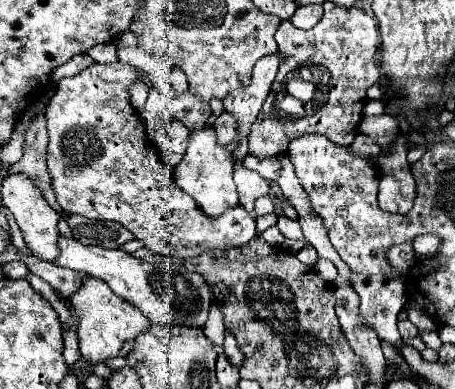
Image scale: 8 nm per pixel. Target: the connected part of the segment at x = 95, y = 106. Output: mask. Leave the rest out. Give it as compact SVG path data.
M114 61L114 63L92 63L88 69L80 71L78 75L74 77L68 77L68 79L62 79L56 87L56 93L52 95L52 99L48 101L46 105L46 127L50 131L50 141L48 141L48 171L52 175L52 189L56 193L56 201L60 203L60 207L66 211L66 213L80 213L88 219L104 219L104 221L116 221L120 225L124 225L136 241L140 241L146 249L150 249L154 255L156 253L162 253L166 257L180 257L180 259L190 259L190 257L196 257L196 255L202 255L210 249L234 249L234 247L244 247L250 243L250 239L256 235L256 221L248 215L248 211L242 207L242 205L234 205L232 209L226 209L222 215L218 217L208 217L198 205L196 201L192 201L192 197L188 197L174 181L172 181L172 169L168 165L162 163L160 155L158 155L158 149L156 145L148 139L148 133L146 133L146 127L140 119L140 115L136 113L136 109L130 105L130 85L136 83L140 79L140 71L130 65L130 63L122 63L122 61Z

